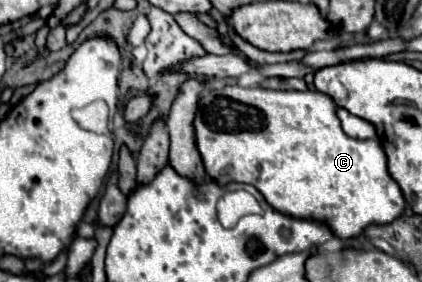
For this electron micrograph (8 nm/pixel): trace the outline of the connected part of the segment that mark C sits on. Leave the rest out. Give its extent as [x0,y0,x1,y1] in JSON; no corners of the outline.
[194,86,406,238]

